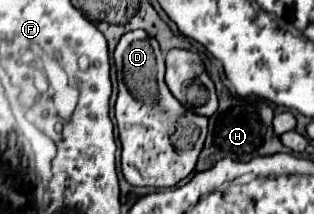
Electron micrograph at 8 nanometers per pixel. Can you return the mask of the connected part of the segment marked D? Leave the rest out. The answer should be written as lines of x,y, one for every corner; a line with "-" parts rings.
146,30
126,32
114,50
118,100
116,124
122,144
122,174
132,186
172,188
196,166
208,118
186,110
164,84
164,54

